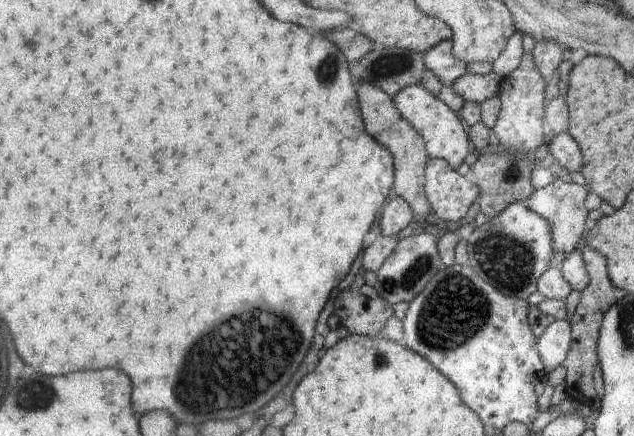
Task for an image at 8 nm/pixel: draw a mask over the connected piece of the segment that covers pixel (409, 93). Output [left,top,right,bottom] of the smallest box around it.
[395,84,476,169]

